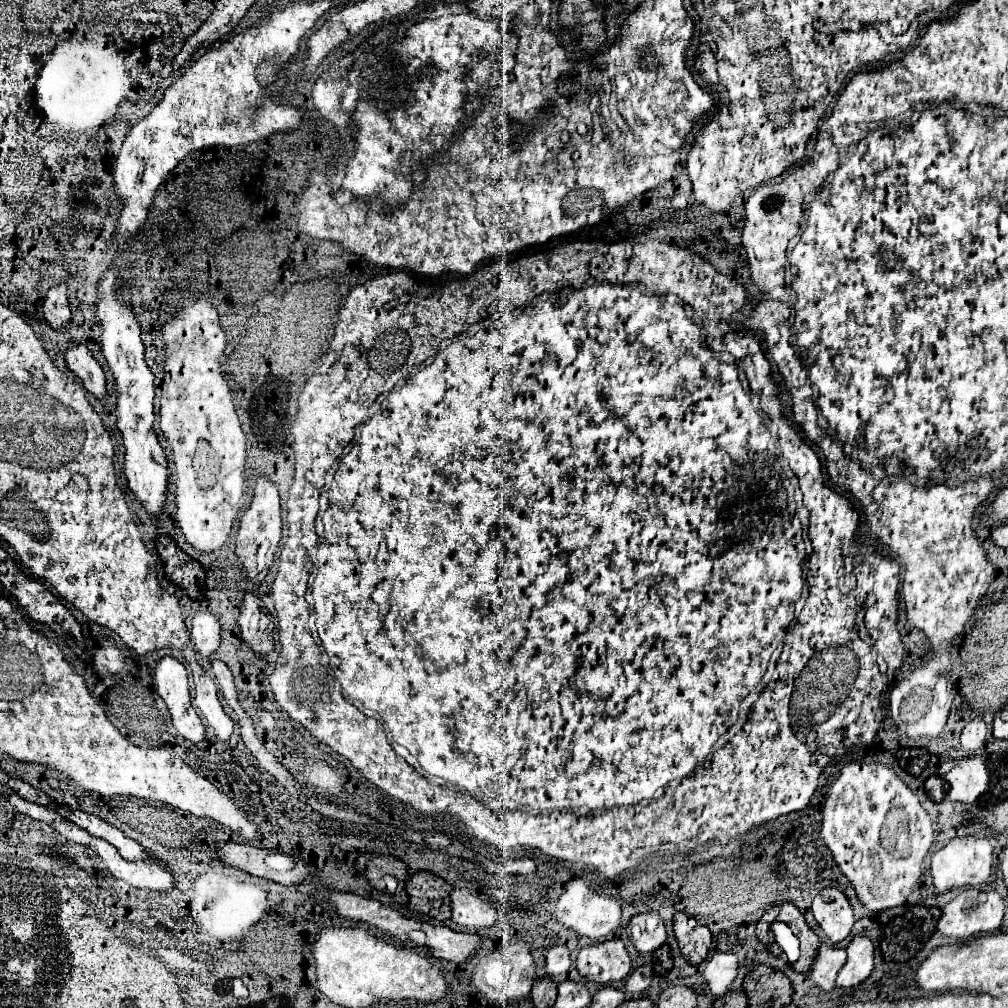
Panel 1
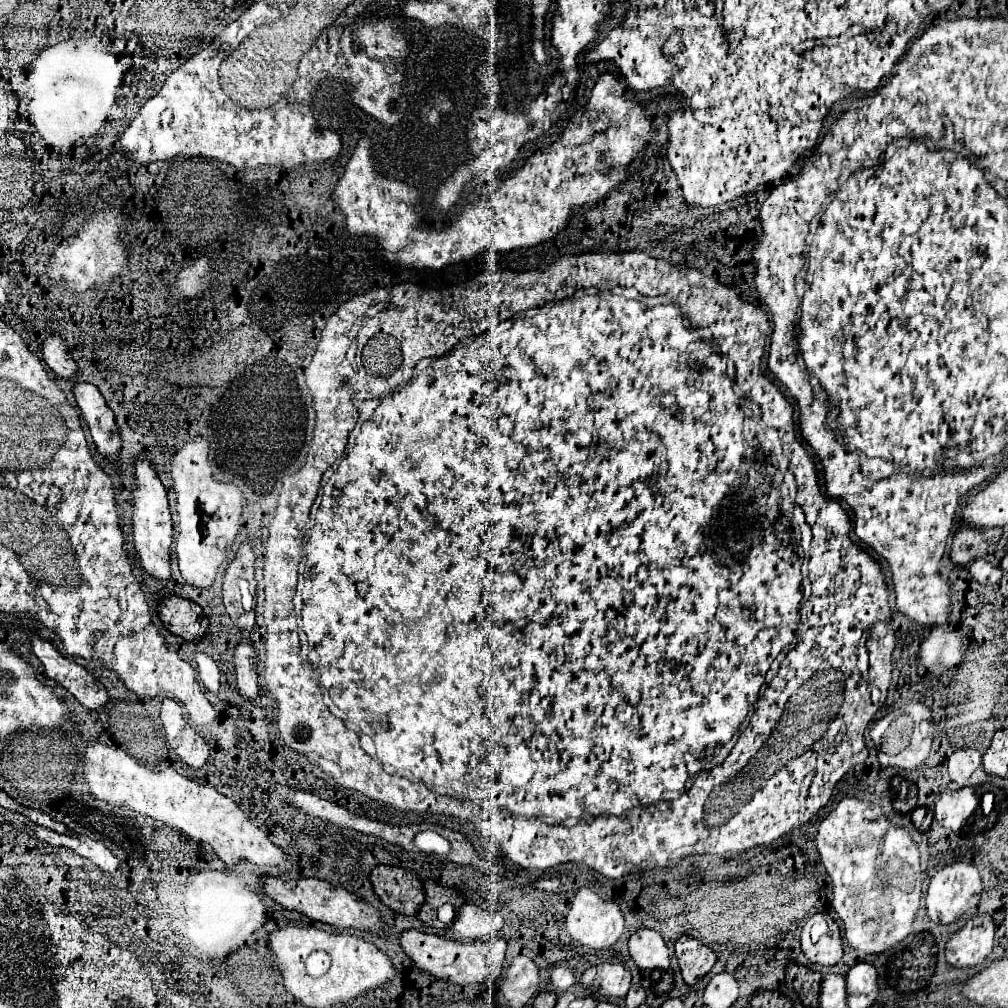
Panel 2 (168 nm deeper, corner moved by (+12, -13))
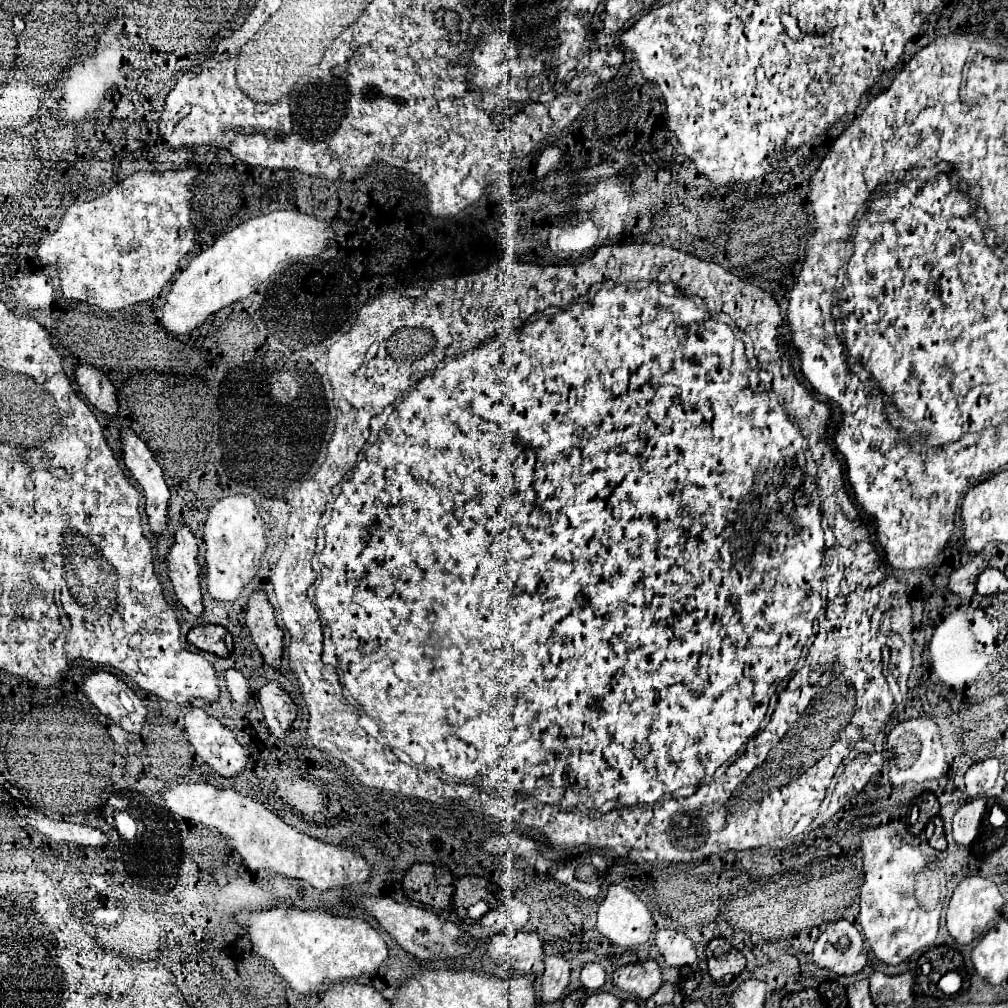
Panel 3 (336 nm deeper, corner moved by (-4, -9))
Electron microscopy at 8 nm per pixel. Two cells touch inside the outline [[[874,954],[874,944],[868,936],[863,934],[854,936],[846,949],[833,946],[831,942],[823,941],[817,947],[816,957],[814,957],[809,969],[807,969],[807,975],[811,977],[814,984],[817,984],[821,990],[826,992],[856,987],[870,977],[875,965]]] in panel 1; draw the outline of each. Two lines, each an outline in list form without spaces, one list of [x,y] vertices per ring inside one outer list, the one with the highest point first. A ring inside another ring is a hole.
[[[863,934],[854,936],[845,950],[847,958],[837,972],[835,981],[837,989],[856,987],[867,981],[875,965],[875,946],[868,936]]]
[[[823,941],[817,947],[816,957],[814,957],[809,969],[807,969],[807,975],[821,990],[826,992],[835,990],[837,989],[837,986],[835,986],[837,972],[845,964],[846,958],[847,954],[844,948]]]

